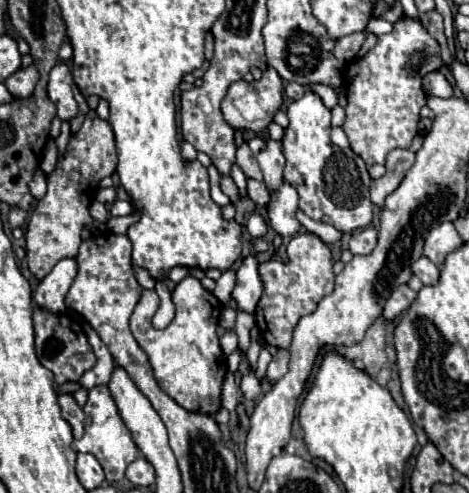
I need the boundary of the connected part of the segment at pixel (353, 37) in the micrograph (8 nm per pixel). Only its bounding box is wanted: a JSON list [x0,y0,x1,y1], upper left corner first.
[333,31,365,63]

